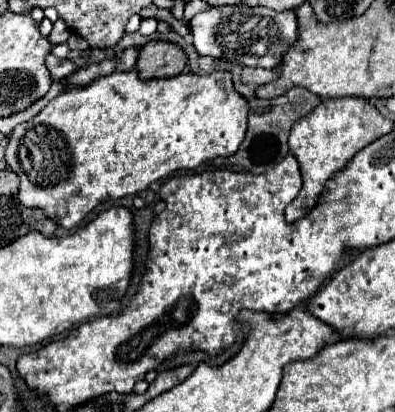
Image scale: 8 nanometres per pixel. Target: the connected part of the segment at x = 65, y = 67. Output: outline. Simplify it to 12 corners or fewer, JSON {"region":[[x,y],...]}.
{"region":[[53,54],[45,58],[53,80],[63,80],[77,70],[71,60]]}

